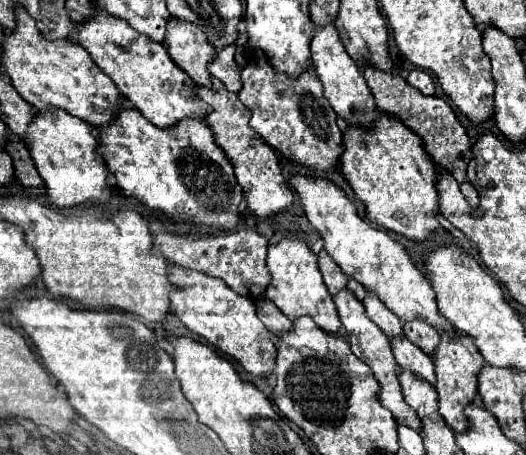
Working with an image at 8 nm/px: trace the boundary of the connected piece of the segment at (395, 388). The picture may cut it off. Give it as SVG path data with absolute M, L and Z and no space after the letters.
M342 289L338 291L336 295L332 295L336 307L338 307L338 315L340 315L340 323L344 327L344 333L348 337L348 341L352 343L352 353L362 359L366 365L370 365L374 377L378 379L380 383L380 393L378 393L378 399L380 403L392 411L394 419L402 425L408 425L416 431L420 431L420 419L416 415L416 411L412 411L412 407L404 401L404 395L402 395L402 389L400 389L400 383L398 383L398 365L394 361L394 355L392 355L392 349L390 349L390 341L388 337L382 333L382 329L372 321L368 319L366 315L366 309L364 305L352 295L350 289Z

